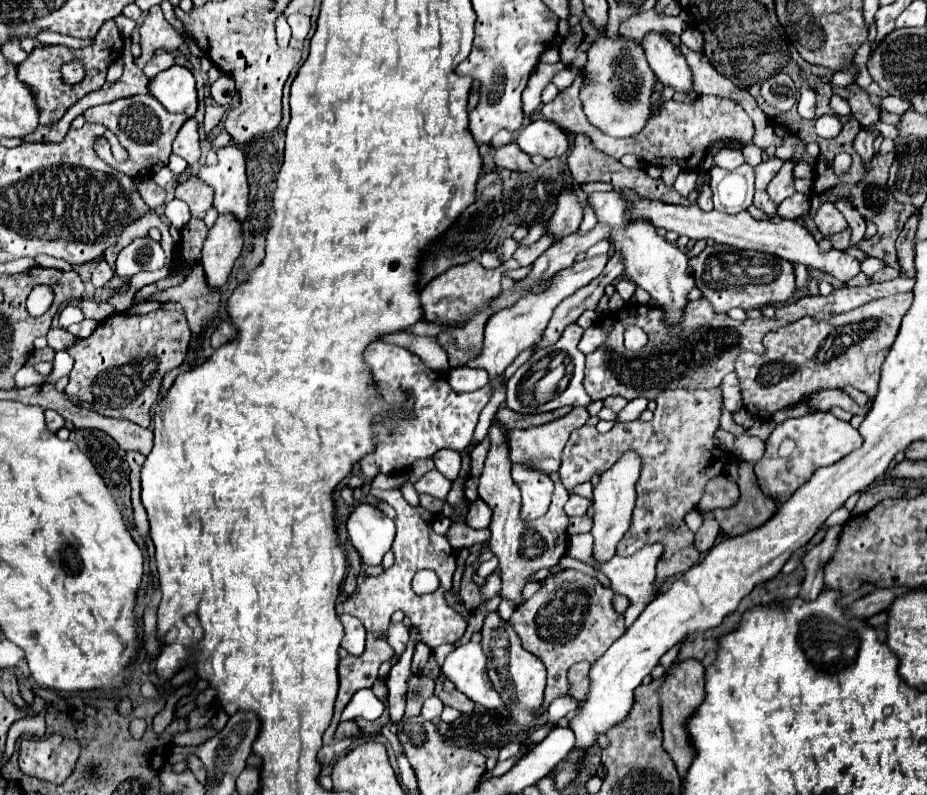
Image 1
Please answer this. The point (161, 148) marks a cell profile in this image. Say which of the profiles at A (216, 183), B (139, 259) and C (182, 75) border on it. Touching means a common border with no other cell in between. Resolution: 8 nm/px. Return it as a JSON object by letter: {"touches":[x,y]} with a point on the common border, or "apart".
{"A":"apart","B":"apart","C":{"touches":[165,108]}}

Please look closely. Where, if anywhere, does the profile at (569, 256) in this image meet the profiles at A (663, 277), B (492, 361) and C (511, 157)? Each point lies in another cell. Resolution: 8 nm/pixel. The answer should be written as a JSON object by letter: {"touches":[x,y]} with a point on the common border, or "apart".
{"A":{"touches":[608,227]},"B":{"touches":[562,269]},"C":"apart"}

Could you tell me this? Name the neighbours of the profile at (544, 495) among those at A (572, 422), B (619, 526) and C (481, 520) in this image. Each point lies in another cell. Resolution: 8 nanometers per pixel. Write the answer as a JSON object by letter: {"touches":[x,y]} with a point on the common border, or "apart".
{"A":{"touches":[532,468]},"B":"apart","C":"apart"}

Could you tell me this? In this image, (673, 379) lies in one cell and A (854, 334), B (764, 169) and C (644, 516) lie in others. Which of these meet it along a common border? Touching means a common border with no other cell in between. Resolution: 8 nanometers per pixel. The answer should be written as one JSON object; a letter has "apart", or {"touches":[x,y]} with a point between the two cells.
{"A":{"touches":[813,318]},"B":"apart","C":{"touches":[686,389]}}

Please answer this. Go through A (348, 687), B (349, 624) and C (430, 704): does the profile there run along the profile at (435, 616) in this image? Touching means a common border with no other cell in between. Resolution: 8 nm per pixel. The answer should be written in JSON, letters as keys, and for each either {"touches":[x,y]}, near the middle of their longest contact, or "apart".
{"A":{"touches":[377,631]},"B":{"touches":[357,618]},"C":"apart"}

